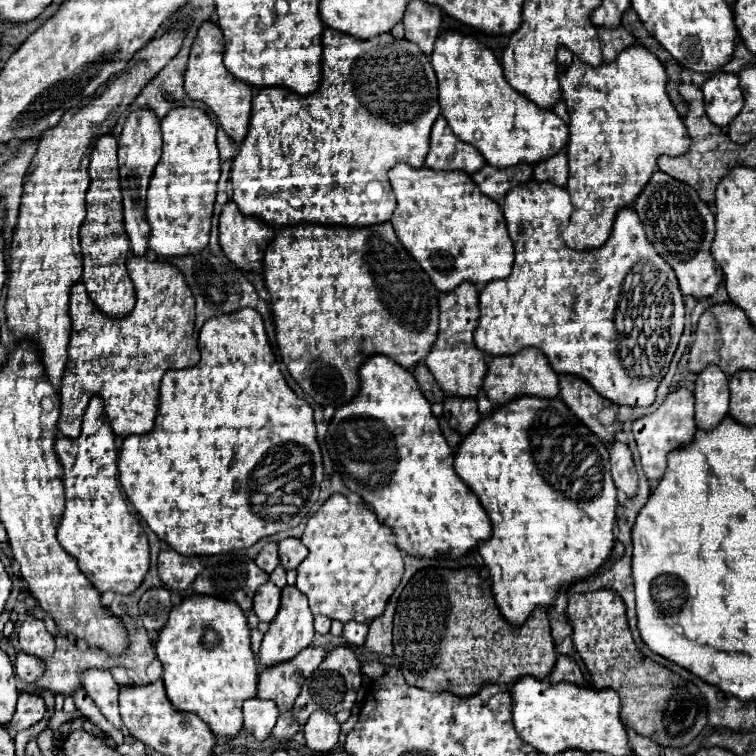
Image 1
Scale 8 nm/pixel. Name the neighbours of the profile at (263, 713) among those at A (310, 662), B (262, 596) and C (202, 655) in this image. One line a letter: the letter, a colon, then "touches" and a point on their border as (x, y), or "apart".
A: touches (271, 700)
B: apart
C: touches (242, 709)

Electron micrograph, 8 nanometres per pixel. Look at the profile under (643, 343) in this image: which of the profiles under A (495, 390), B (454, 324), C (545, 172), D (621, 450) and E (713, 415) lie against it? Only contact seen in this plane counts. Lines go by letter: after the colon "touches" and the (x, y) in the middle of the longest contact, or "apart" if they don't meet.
A: touches (526, 348)
B: touches (476, 326)
C: touches (548, 182)
D: apart
E: apart

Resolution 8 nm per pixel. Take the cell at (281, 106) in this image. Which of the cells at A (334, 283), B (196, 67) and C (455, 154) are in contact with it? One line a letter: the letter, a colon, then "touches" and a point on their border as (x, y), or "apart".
A: touches (334, 225)
B: touches (250, 116)
C: touches (429, 139)

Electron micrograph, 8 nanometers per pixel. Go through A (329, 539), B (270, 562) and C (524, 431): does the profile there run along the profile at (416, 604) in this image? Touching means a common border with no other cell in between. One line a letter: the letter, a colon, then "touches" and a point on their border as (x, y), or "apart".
A: touches (389, 599)
B: apart
C: touches (503, 615)

